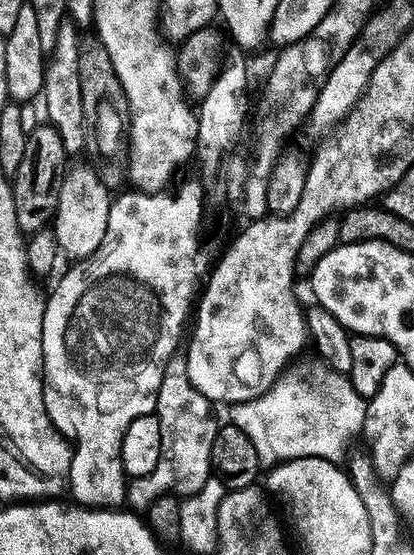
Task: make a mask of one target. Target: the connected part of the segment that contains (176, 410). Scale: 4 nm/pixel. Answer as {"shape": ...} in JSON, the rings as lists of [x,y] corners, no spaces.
{"shape":[[[186,357],[171,358],[157,392],[154,412],[161,424],[161,460],[157,460],[157,468],[153,468],[149,476],[130,479],[125,502],[132,511],[146,511],[147,506],[163,494],[196,494],[212,477],[213,436],[217,436],[221,422],[211,410],[214,410],[211,401],[201,396],[189,380]]]}

